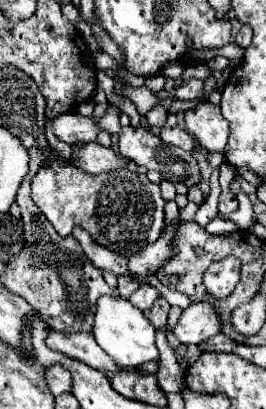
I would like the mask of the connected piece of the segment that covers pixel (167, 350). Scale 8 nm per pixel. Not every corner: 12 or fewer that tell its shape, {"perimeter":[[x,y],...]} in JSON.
{"perimeter":[[156,331],[160,360],[155,375],[164,393],[180,392],[185,371],[168,344]]}

